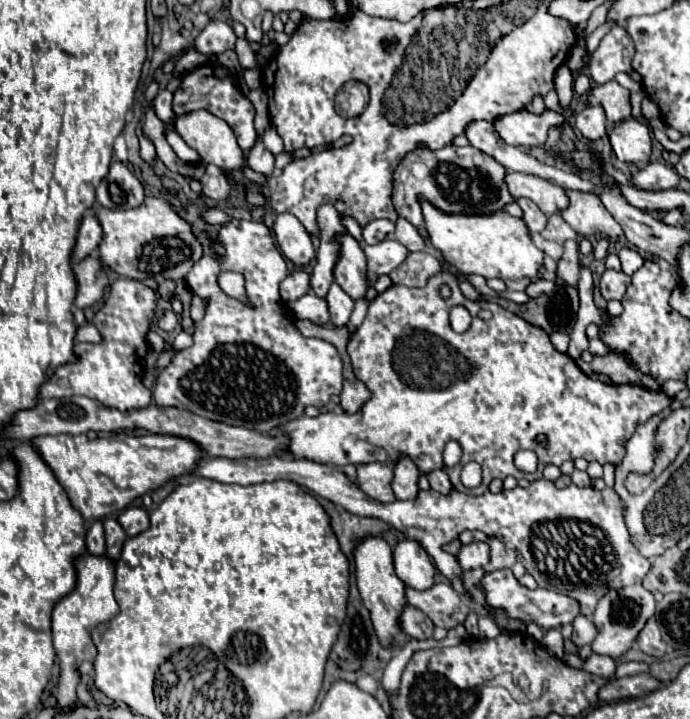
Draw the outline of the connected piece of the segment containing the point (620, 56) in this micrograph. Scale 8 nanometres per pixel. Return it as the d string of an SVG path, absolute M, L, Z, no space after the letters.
M622 23L614 25L608 35L600 41L598 49L592 55L592 61L588 65L590 77L596 83L612 81L616 73L632 71L632 57L635 54L635 46L626 27Z

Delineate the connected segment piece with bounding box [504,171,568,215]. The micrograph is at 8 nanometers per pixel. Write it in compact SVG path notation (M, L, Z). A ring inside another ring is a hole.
M508 171L504 177L504 183L506 183L506 187L514 199L528 197L546 215L558 213L560 209L566 209L566 205L568 205L566 191L558 185L552 185L550 181L546 181L542 177Z

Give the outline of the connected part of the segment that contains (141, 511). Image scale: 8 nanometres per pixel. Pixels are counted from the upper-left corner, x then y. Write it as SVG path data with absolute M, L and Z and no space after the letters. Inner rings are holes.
M130 505L126 507L120 515L118 515L118 521L120 525L126 529L126 533L130 537L146 531L150 527L150 517L148 517L148 511L144 507L138 507L138 505Z

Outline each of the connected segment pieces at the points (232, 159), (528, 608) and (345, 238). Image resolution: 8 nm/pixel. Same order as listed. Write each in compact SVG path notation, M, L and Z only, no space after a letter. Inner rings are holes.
M190 111L174 121L178 135L198 151L202 163L214 163L222 169L240 169L244 153L236 143L232 129L210 111Z
M496 569L496 571L486 573L482 577L482 589L484 589L486 605L490 609L504 611L508 617L520 619L526 625L536 623L542 629L552 629L552 627L562 627L564 623L572 623L574 617L578 615L578 603L574 599L570 599L568 595L548 591L548 589L540 589L540 587L528 589L518 583L512 569Z
M338 233L336 243L340 251L334 265L334 279L352 299L360 299L366 293L366 255L350 233Z

